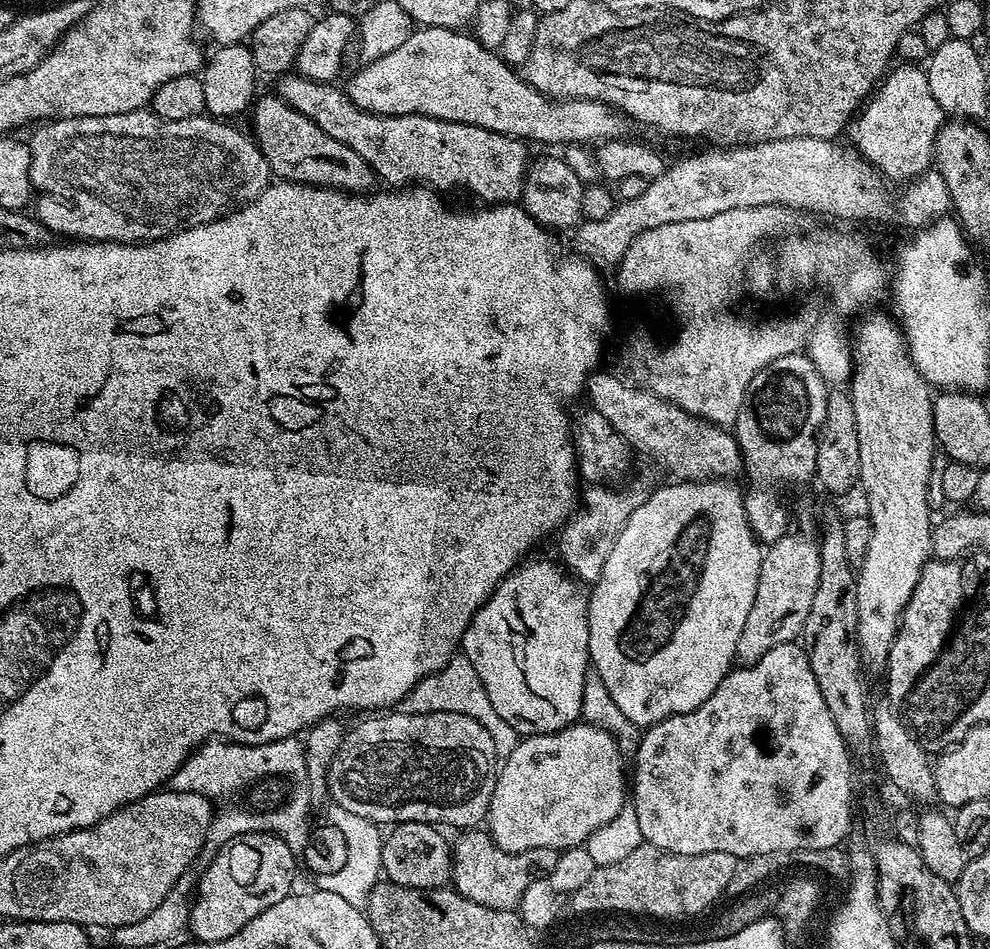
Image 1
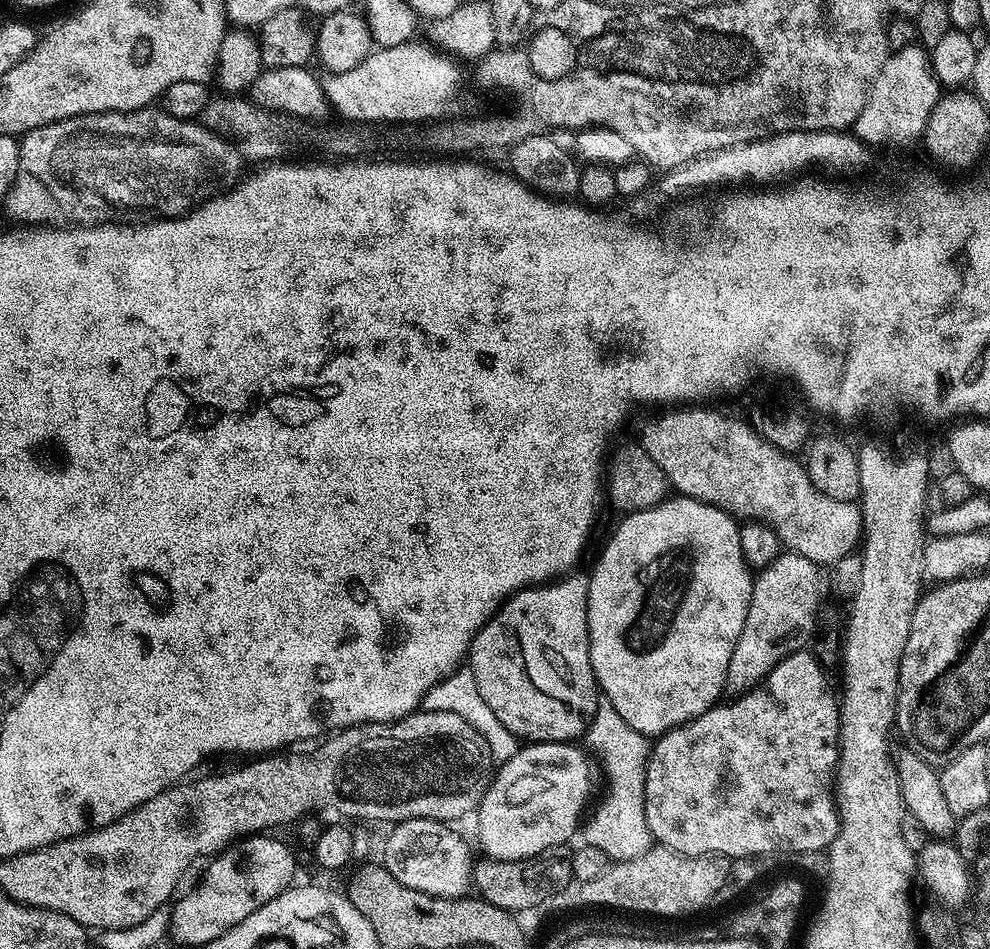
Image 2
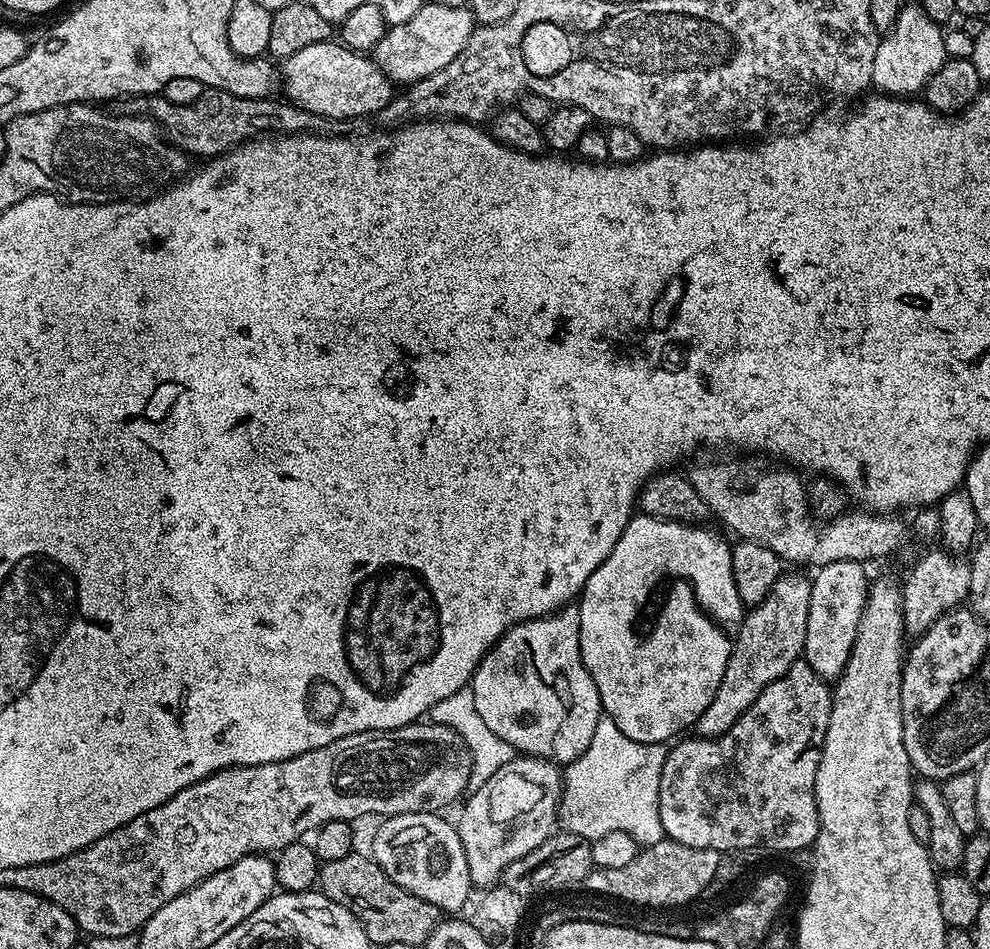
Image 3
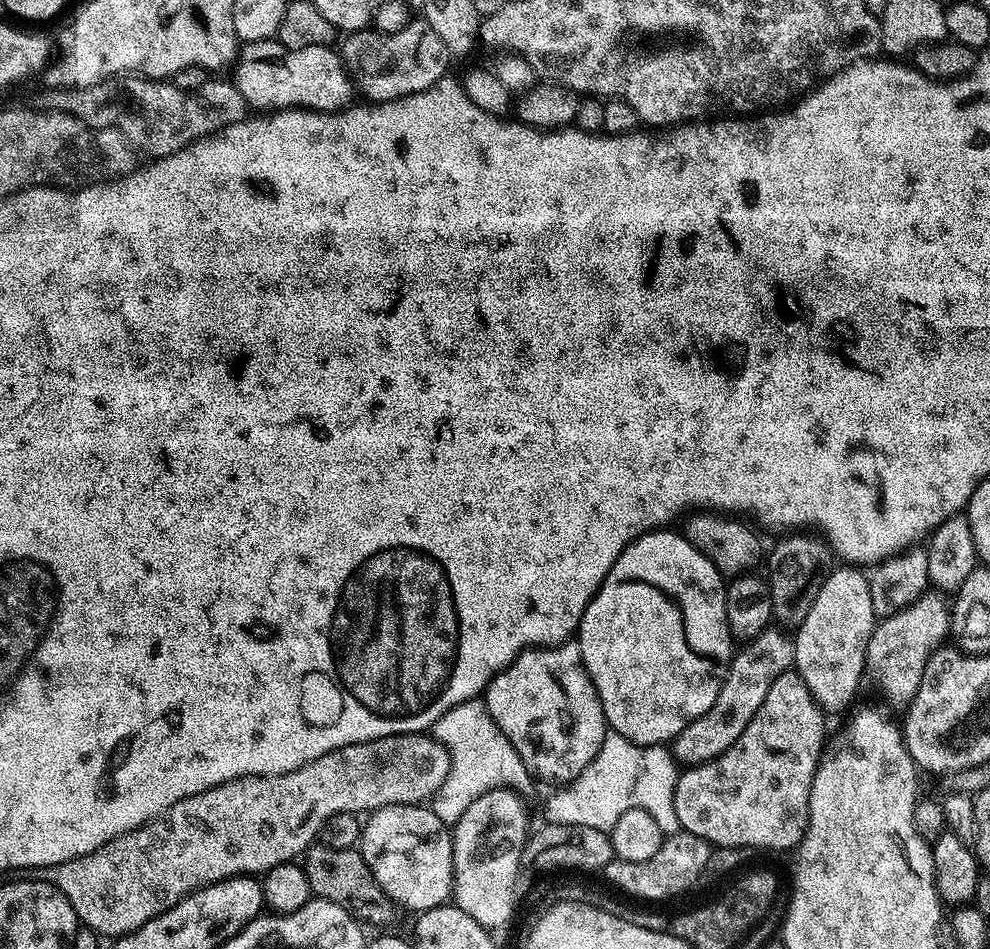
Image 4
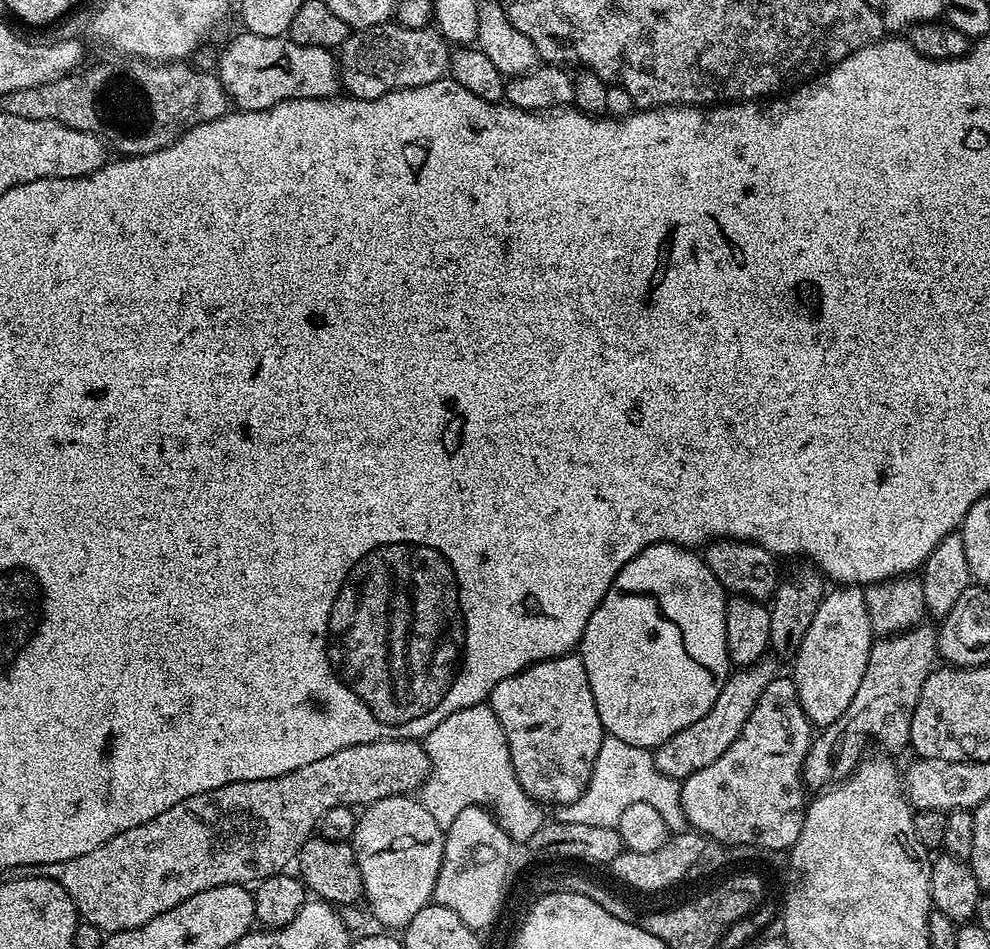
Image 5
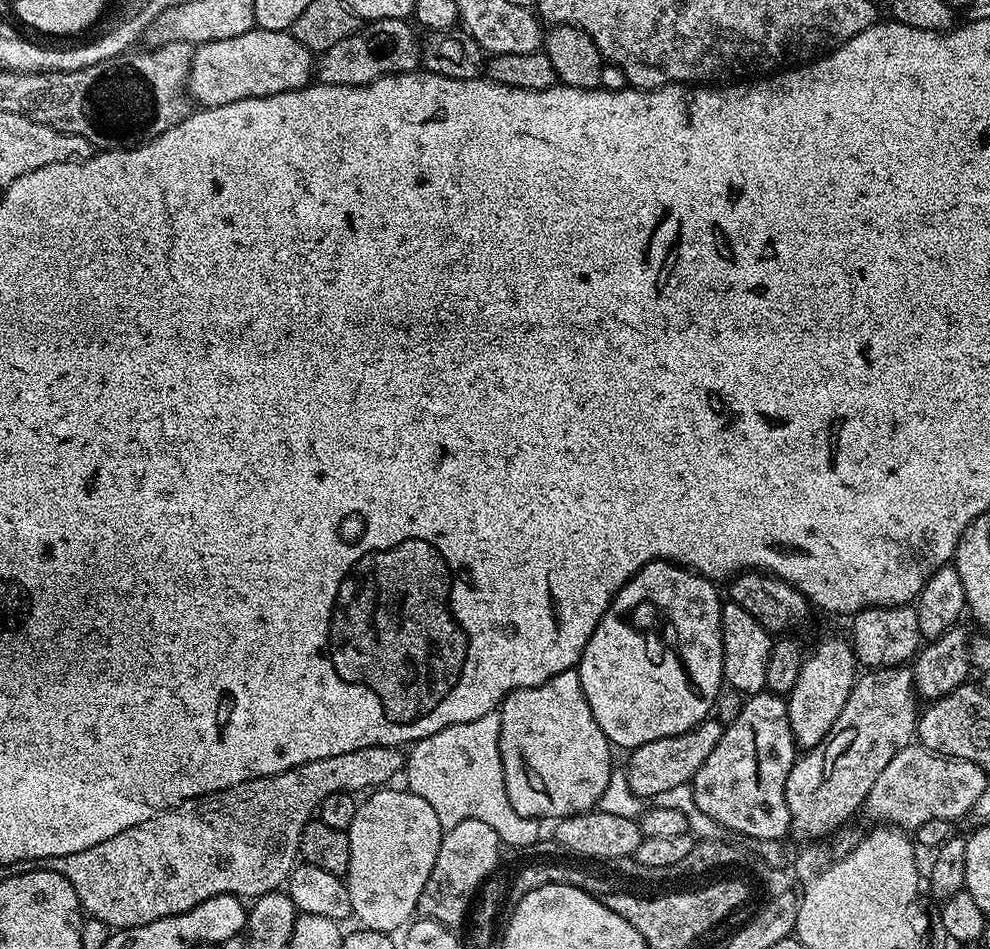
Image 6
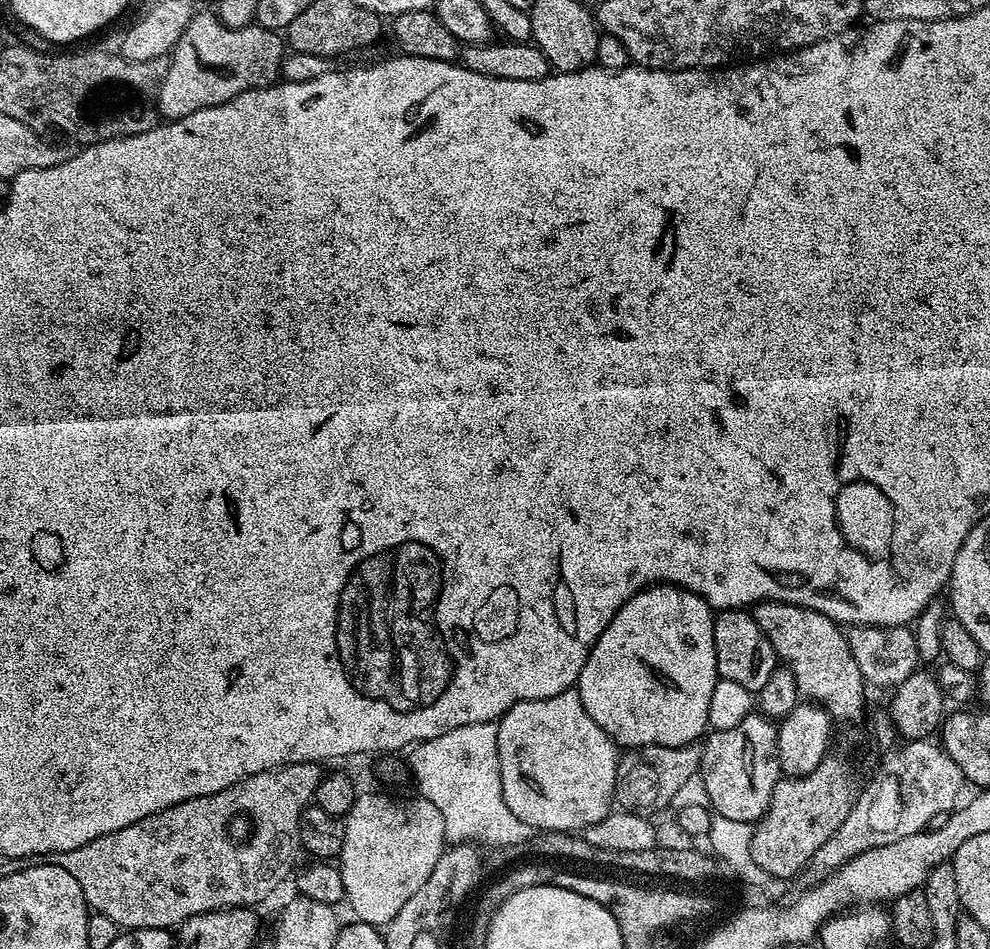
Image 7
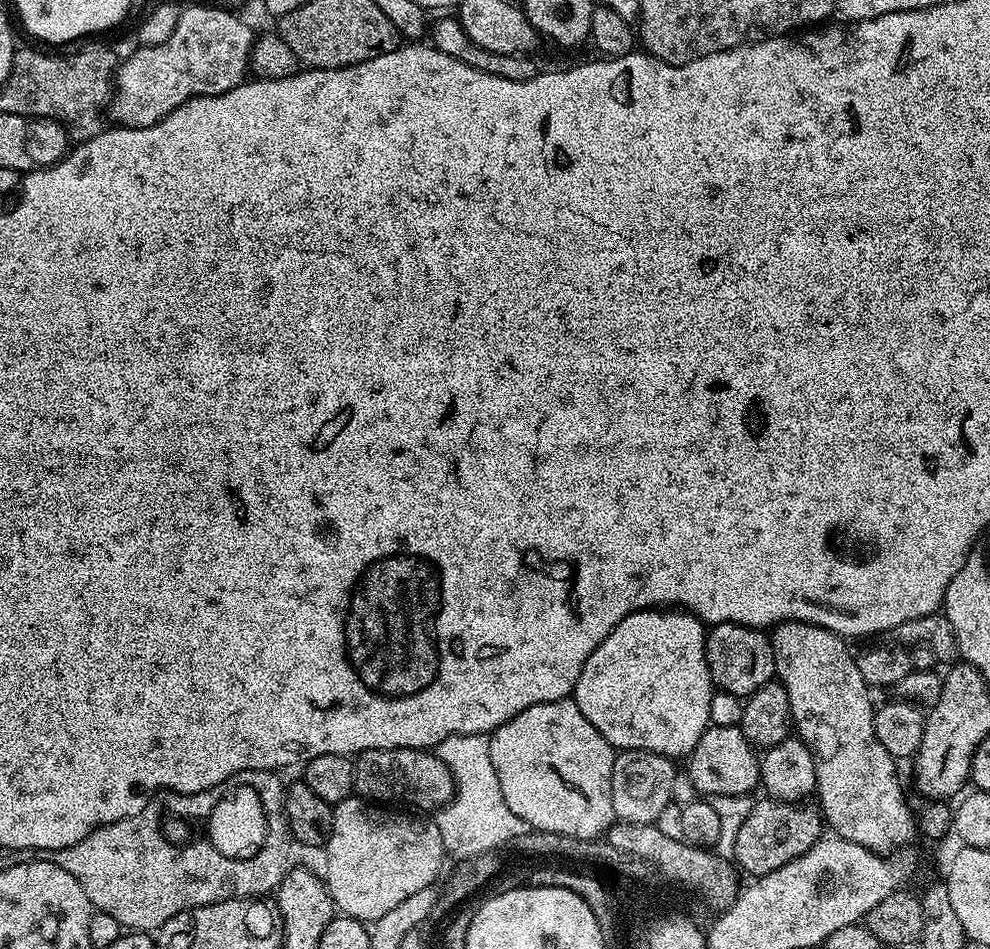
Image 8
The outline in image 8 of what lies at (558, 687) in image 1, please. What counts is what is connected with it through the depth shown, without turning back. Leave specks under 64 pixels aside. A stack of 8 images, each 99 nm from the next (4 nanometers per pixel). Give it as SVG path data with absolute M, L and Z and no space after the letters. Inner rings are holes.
M575 699L551 700L541 704L532 704L526 710L522 710L522 714L510 718L510 722L498 726L496 731L488 736L488 741L490 742L490 762L494 762L494 774L498 774L498 786L502 786L502 798L506 802L506 806L510 806L510 810L514 814L518 814L518 818L522 818L522 822L528 824L529 829L572 835L574 838L584 840L598 840L607 833L613 824L617 823L614 814L614 798L610 798L610 778L614 770L617 749L613 748L611 742L589 722L586 714L582 714L582 710L578 710Z

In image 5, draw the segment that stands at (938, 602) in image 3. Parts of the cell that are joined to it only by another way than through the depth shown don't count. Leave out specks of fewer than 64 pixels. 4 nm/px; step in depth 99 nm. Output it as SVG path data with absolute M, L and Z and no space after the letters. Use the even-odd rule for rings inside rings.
M921 622L909 631L880 638L873 643L866 672L854 698L841 717L813 739L804 763L807 789L824 790L846 779L865 755L868 739L877 740L883 751L897 754L910 744L910 722L926 678L938 660L937 629Z

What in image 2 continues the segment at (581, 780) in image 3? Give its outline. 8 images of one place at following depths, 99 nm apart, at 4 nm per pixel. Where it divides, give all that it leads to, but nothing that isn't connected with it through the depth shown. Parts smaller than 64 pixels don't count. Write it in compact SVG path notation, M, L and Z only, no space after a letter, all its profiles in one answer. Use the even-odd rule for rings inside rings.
M601 699L596 705L596 713L590 717L590 723L586 733L586 741L592 747L592 752L596 755L596 760L600 763L600 768L604 771L604 780L608 785L604 788L604 797L600 800L600 805L592 812L592 817L585 819L582 824L582 838L584 844L596 846L602 850L609 858L609 861L629 860L638 858L638 854L646 854L648 848L653 847L654 841L650 834L650 826L646 824L646 806L644 805L644 795L646 794L646 770L648 769L648 753L650 751L649 737L638 734L634 726L629 726L614 710L614 706L609 700Z

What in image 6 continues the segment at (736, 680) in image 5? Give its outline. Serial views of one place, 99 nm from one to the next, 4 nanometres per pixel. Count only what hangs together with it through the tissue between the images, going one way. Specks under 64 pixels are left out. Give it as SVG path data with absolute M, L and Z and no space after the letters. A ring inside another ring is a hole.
M709 718L691 728L689 732L683 732L670 738L658 738L654 742L646 742L642 746L631 749L627 753L628 768L626 775L628 785L635 796L641 801L648 802L648 799L658 798L666 794L666 790L674 790L674 786L688 784L698 770L702 770L702 762L710 758L714 746L722 738L725 725L719 724L715 718Z

